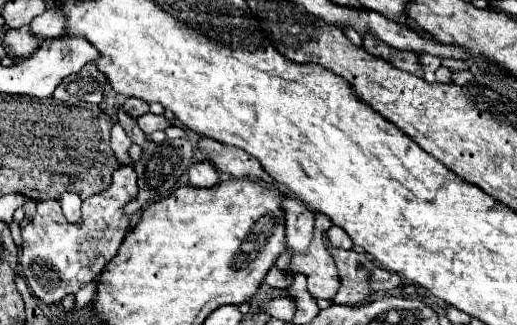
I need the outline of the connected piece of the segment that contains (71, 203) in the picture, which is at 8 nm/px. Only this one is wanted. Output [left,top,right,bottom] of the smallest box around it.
[59,193,81,223]

